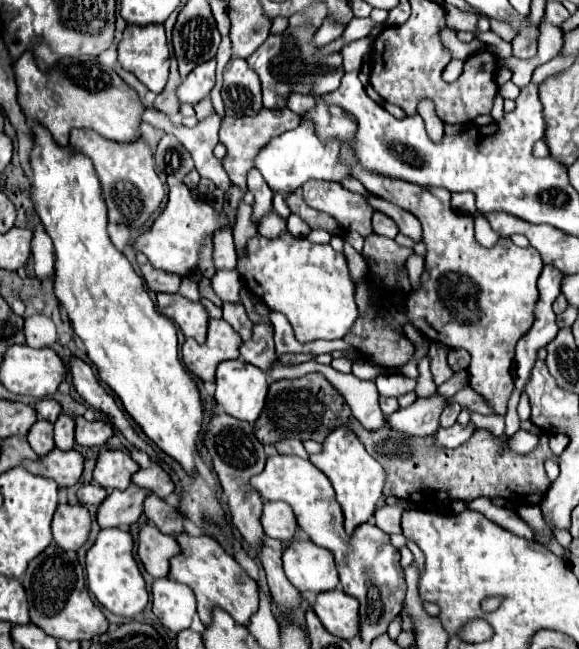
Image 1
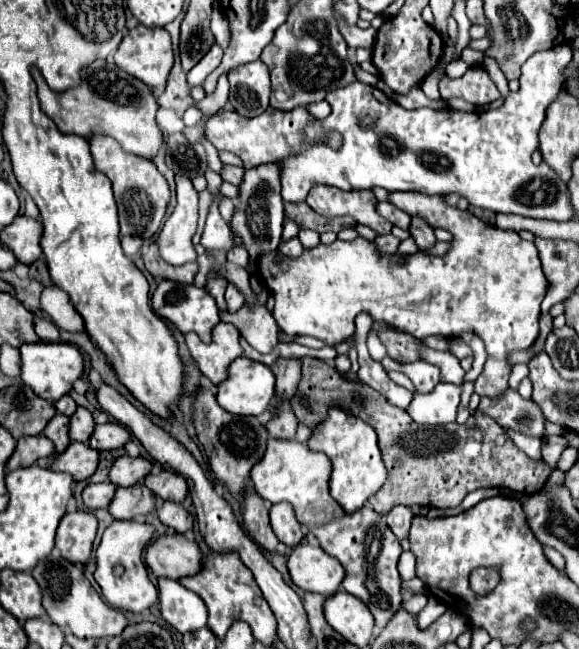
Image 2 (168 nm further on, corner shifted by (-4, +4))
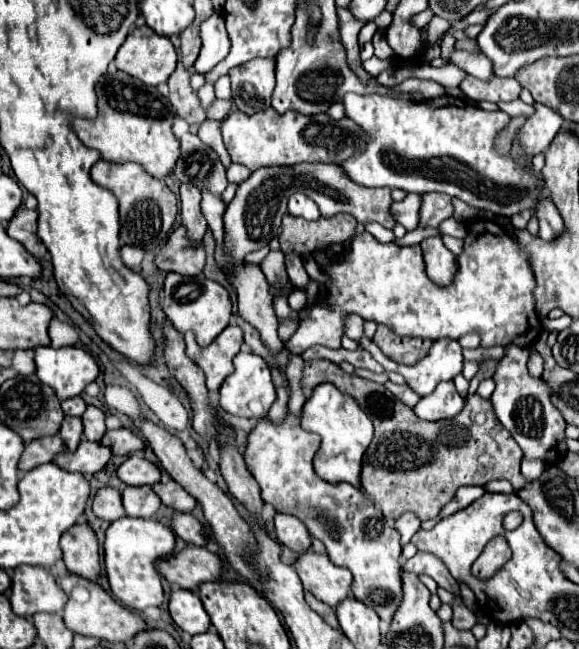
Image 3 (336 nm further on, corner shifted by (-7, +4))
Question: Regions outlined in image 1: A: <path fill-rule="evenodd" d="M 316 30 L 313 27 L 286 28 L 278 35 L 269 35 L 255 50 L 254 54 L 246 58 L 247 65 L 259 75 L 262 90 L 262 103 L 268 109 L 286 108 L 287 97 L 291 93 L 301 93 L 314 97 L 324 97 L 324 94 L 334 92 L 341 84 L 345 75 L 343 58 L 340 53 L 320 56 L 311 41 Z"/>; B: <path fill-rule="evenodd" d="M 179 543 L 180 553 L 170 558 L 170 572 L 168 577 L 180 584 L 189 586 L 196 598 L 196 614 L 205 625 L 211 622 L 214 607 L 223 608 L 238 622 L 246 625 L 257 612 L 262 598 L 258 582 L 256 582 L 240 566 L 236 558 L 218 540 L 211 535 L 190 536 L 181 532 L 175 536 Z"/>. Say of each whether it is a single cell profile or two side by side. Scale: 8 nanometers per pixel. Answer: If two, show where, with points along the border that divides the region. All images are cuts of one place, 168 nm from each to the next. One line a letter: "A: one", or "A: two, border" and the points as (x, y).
A: one
B: one

